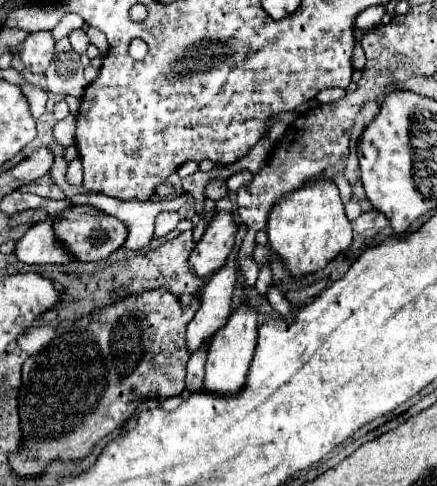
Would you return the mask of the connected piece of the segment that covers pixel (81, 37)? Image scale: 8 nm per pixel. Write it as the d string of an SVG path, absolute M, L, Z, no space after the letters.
M75 29L75 31L71 31L69 41L71 41L73 49L75 49L77 53L81 53L81 55L83 55L83 53L87 51L87 47L89 47L89 39L87 39L87 35L85 35L83 29Z

